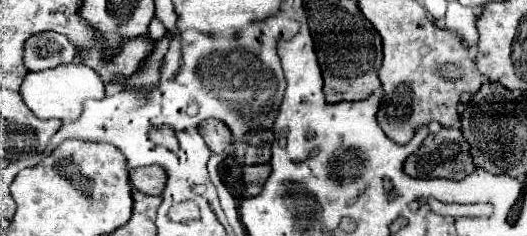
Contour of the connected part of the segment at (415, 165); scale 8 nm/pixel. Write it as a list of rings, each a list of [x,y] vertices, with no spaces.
[[[443,128],[437,136],[427,136],[423,146],[405,162],[405,172],[415,178],[453,178],[461,180],[467,174],[475,170],[471,156],[469,156],[469,144],[465,142],[461,130],[457,128]]]

